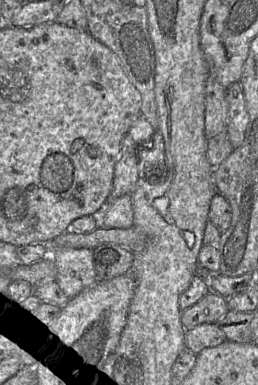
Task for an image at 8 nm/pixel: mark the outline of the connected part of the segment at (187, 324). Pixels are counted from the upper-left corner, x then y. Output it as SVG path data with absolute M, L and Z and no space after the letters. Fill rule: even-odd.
M210 290L201 300L182 311L181 322L185 330L202 323L217 323L229 311L228 300Z

